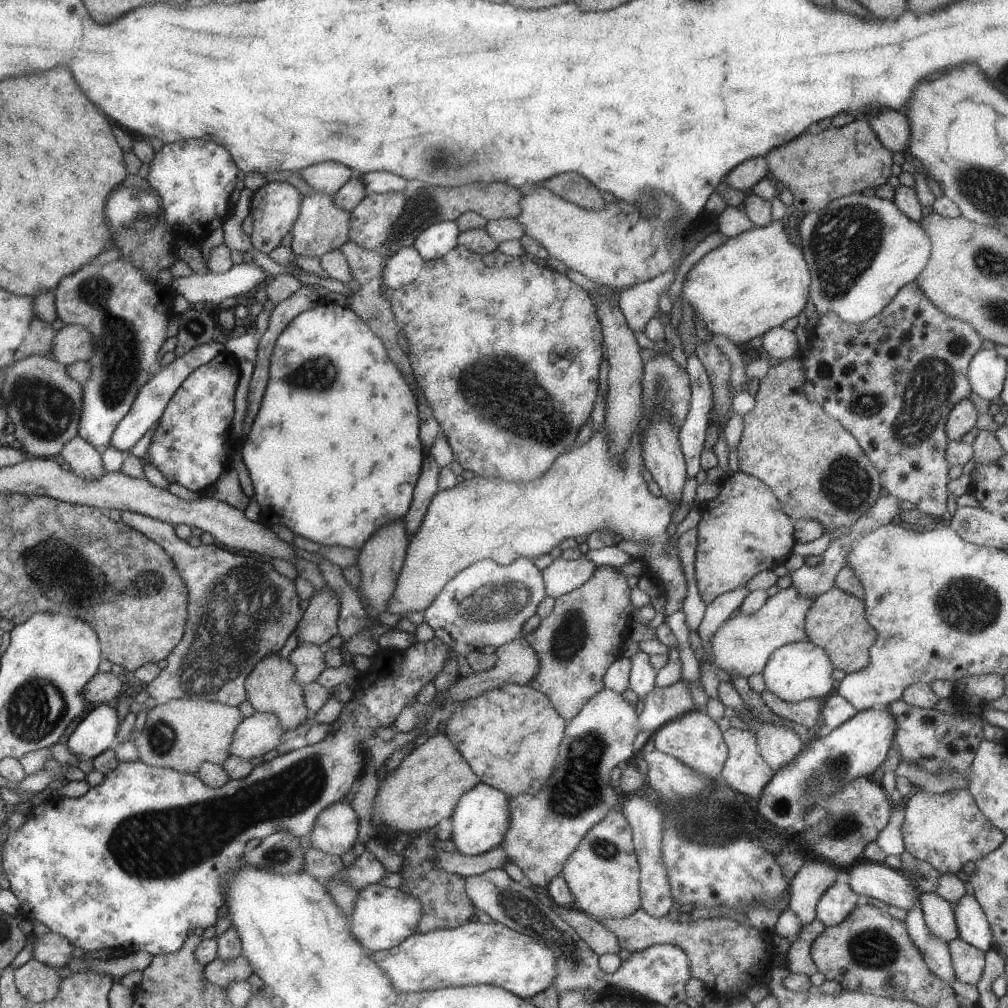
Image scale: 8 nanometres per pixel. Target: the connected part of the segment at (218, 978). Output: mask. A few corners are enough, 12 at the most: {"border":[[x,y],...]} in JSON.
{"border":[[244,953],[216,957],[205,968],[208,982],[228,987],[248,980],[252,966]]}

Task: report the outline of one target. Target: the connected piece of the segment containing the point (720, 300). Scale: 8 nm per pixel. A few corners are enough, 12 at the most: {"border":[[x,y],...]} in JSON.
{"border":[[784,219],[730,237],[683,301],[744,344],[800,314],[811,271]]}

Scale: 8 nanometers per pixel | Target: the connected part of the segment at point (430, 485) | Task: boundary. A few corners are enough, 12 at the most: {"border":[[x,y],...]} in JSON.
{"border":[[428,448],[411,507],[404,518],[409,539],[418,532],[439,491],[440,466]]}

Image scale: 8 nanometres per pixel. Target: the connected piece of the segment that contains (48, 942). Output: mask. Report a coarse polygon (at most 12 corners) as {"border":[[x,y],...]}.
{"border":[[60,933],[38,937],[34,959],[68,967],[76,948]]}

